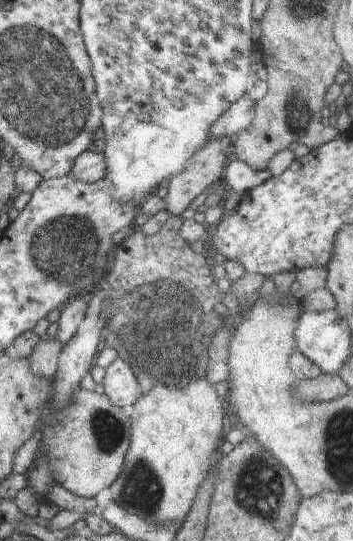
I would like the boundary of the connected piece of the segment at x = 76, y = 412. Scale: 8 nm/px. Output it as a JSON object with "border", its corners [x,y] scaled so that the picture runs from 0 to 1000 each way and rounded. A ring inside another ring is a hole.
{"border":[[[227,717],[210,745],[184,762],[144,756],[108,806],[122,808],[110,828],[130,834],[159,893],[190,909],[261,928],[283,908],[314,902],[337,874],[348,874],[354,837],[371,815],[371,774],[295,728]]]}

